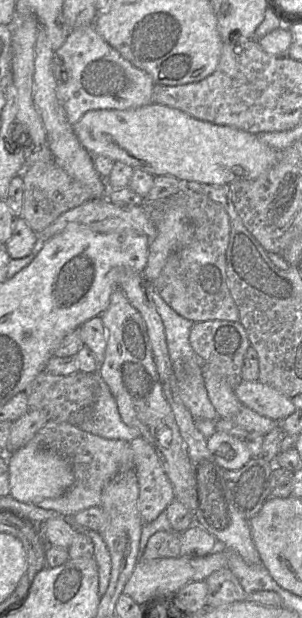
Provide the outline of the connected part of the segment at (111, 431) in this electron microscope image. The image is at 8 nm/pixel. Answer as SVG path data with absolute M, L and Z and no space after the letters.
M99 368L93 373L95 374L95 380L98 384L97 395L90 413L78 425L78 427L86 432L92 433L105 439L125 440L127 442L131 442L133 439L140 437L141 433L138 428L128 426L123 422L118 409L117 401L112 395L110 388L101 377Z

